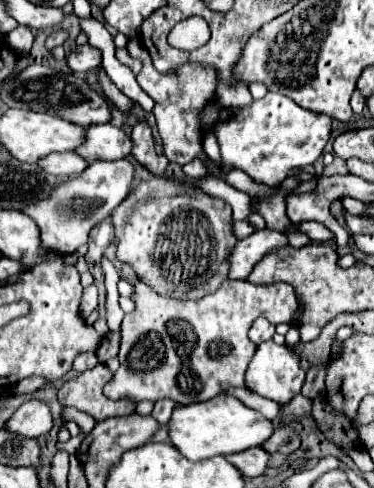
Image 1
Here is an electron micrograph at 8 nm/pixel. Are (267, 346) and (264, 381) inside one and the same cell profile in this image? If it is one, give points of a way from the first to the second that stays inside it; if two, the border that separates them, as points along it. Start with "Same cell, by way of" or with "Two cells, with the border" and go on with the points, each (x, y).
Same cell, by way of (264, 364)

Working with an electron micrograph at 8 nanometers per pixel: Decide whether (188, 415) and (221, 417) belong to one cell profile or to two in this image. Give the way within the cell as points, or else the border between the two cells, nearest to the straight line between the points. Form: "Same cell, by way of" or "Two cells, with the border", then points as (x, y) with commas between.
Same cell, by way of (204, 416)

